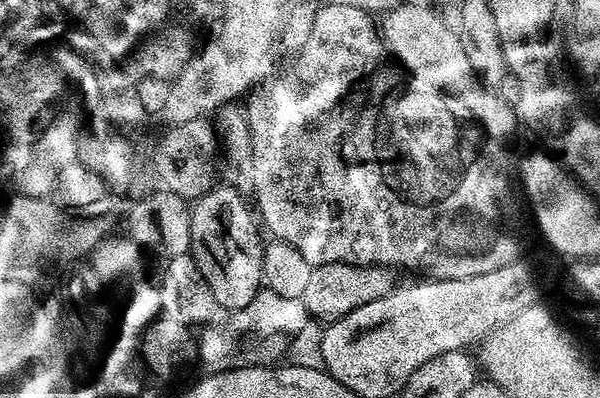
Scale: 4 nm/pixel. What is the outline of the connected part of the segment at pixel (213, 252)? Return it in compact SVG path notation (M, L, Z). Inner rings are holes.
M220 184L192 204L191 255L213 290L219 308L246 307L263 285L263 247L260 222L246 196L228 184Z

